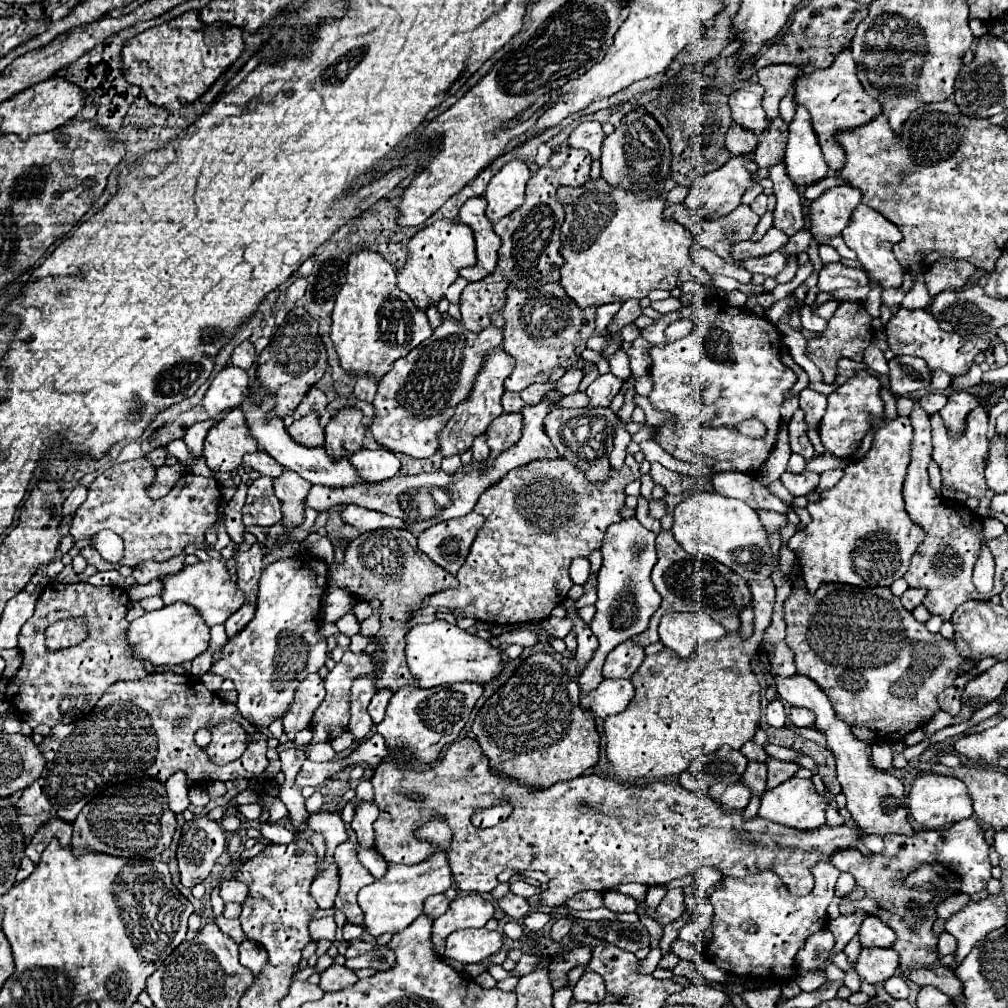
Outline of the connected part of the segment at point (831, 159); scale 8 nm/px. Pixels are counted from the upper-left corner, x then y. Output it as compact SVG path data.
M850 50L840 52L840 56L834 60L834 64L830 68L816 70L812 74L802 74L794 86L794 102L804 106L810 112L812 128L818 136L824 160L830 170L840 170L844 164L844 150L834 140L834 136L838 132L846 132L846 130L864 126L868 120L872 122L872 118L880 116L880 112L882 112L880 102L874 100L872 96L868 96L866 90L862 88L858 76L856 76L856 62L852 60Z

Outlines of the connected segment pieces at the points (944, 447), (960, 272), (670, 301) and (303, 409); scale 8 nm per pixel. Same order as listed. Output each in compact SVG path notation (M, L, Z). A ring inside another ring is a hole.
M982 406L974 408L966 420L966 434L960 438L950 438L946 432L946 426L940 418L940 414L934 414L934 436L932 436L932 458L942 468L942 482L952 486L954 490L966 492L968 496L982 498L986 494L986 482L984 482L984 454L988 448L986 442L986 428L988 428L988 416Z
M944 258L930 266L928 274L924 276L924 282L928 286L928 294L936 296L944 290L962 290L974 272L976 268L966 260Z
M671 296L664 300L653 301L650 306L661 314L664 314L680 310L680 306L682 306L682 304L680 304L680 300L678 300L678 298Z
M314 386L314 388L310 388L310 392L306 394L306 398L300 402L300 406L296 408L294 418L296 418L296 420L298 420L298 418L304 418L304 416L310 414L310 412L316 412L318 416L322 416L324 410L326 410L326 404L328 404L326 394Z

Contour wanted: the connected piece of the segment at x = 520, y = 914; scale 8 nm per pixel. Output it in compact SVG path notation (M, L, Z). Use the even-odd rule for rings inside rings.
M506 896L506 898L500 900L498 904L500 904L500 908L502 908L508 916L512 916L512 918L524 918L524 916L530 914L530 904L528 904L528 900L522 898L522 896Z

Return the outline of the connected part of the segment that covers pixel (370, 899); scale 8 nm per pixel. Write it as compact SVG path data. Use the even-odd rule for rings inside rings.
M432 818L416 834L420 836L420 840L428 840L436 844L437 851L432 858L416 866L390 864L384 878L364 886L358 892L358 904L364 912L364 928L374 938L382 936L384 932L394 934L404 930L422 914L423 903L429 896L444 893L452 885L452 872L446 858L446 850L450 844L450 828L446 826L446 822L442 822L440 818Z

